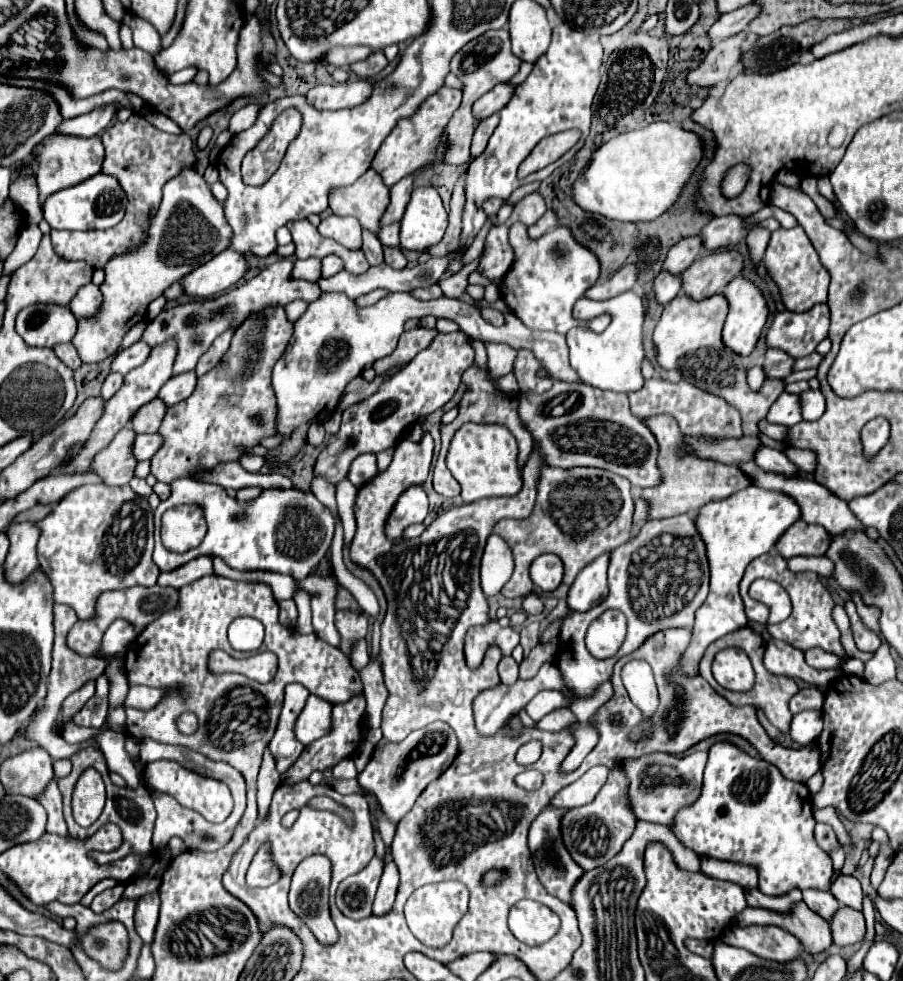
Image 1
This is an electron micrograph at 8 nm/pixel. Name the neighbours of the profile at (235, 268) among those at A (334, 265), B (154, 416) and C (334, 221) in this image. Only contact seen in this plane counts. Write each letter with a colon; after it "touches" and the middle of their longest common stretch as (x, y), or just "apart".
A: apart
B: apart
C: apart

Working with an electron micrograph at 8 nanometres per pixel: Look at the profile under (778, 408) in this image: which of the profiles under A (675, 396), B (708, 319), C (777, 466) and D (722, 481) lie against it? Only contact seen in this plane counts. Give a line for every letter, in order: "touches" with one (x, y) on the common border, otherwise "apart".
A: apart
B: touches (773, 402)
C: apart
D: apart

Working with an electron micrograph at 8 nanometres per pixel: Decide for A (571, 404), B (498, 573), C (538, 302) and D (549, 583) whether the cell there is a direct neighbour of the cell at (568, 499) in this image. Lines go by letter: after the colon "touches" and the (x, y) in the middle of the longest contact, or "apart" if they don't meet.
A: touches (594, 467)
B: touches (512, 558)
C: apart
D: touches (539, 556)

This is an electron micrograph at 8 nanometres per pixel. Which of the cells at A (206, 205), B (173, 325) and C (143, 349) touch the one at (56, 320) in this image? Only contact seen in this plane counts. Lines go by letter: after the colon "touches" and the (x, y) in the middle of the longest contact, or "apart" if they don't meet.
A: touches (75, 331)
B: apart
C: apart

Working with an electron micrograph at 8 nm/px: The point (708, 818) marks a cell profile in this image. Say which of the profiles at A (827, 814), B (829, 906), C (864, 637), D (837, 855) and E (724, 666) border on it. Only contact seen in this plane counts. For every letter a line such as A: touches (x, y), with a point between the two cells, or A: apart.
A: touches (813, 815)
B: touches (815, 887)
C: apart
D: touches (822, 848)
E: apart

